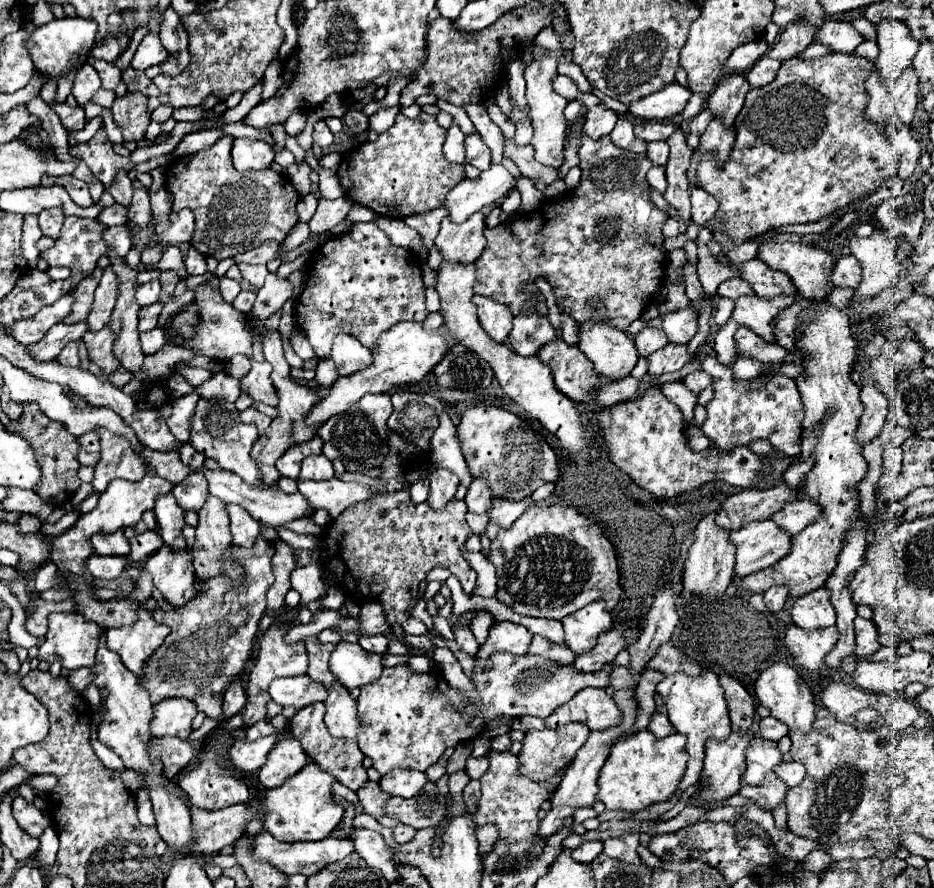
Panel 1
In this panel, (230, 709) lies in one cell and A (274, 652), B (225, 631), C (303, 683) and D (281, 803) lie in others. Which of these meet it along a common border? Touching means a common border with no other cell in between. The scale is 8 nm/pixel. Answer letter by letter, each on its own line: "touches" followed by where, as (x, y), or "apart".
A: touches (246, 695)
B: touches (223, 696)
C: apart
D: apart

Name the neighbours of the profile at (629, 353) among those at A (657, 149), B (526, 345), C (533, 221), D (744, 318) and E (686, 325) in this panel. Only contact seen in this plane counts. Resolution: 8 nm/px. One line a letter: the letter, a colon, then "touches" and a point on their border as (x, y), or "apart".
A: apart
B: apart
C: touches (605, 323)
D: apart
E: apart

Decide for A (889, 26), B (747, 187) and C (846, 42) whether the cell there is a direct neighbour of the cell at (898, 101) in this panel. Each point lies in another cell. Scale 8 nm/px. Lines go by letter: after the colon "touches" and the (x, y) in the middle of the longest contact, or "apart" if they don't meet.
A: touches (895, 76)
B: touches (868, 99)
C: apart

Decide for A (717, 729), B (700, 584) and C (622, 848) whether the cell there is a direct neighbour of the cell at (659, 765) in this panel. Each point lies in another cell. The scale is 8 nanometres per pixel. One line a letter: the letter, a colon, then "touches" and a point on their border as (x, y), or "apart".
A: touches (686, 759)
B: apart
C: apart

